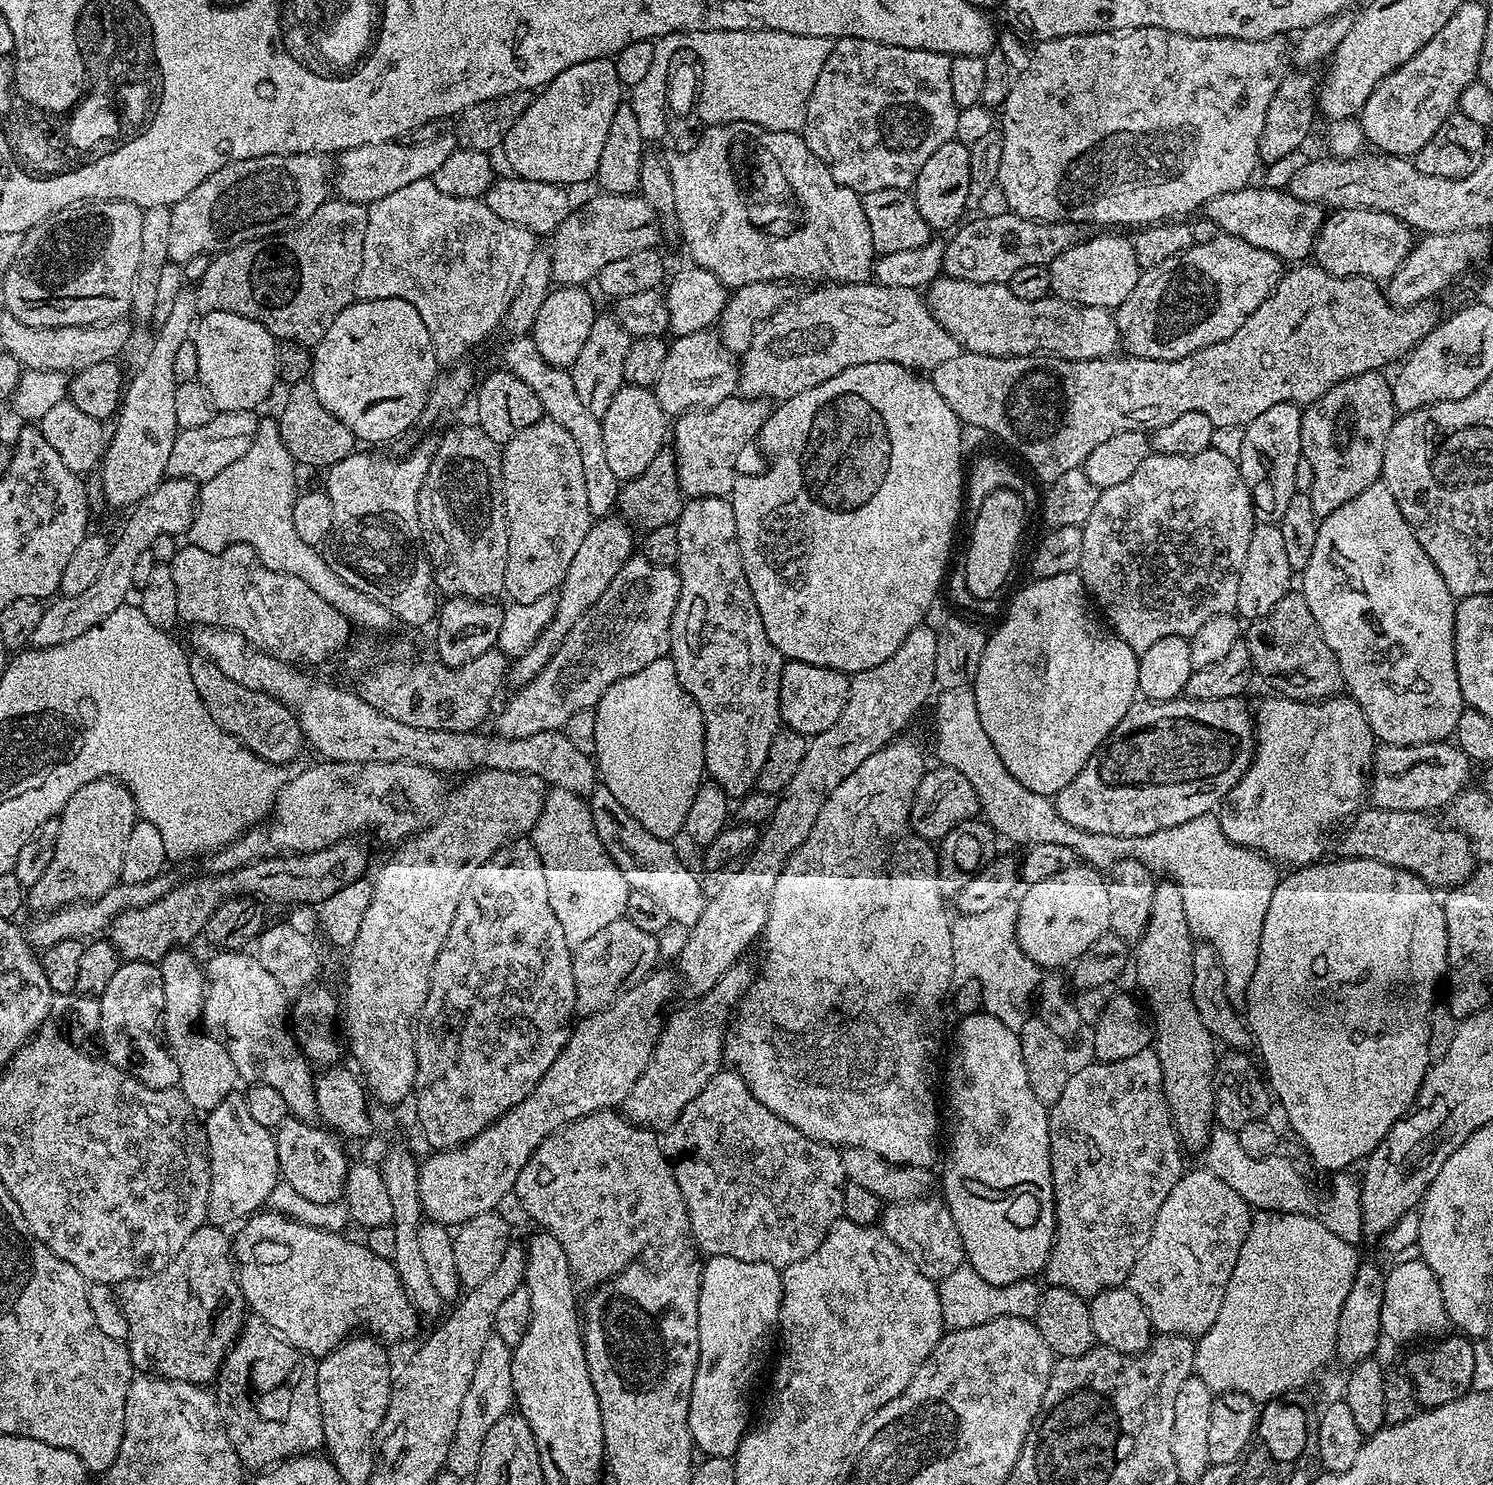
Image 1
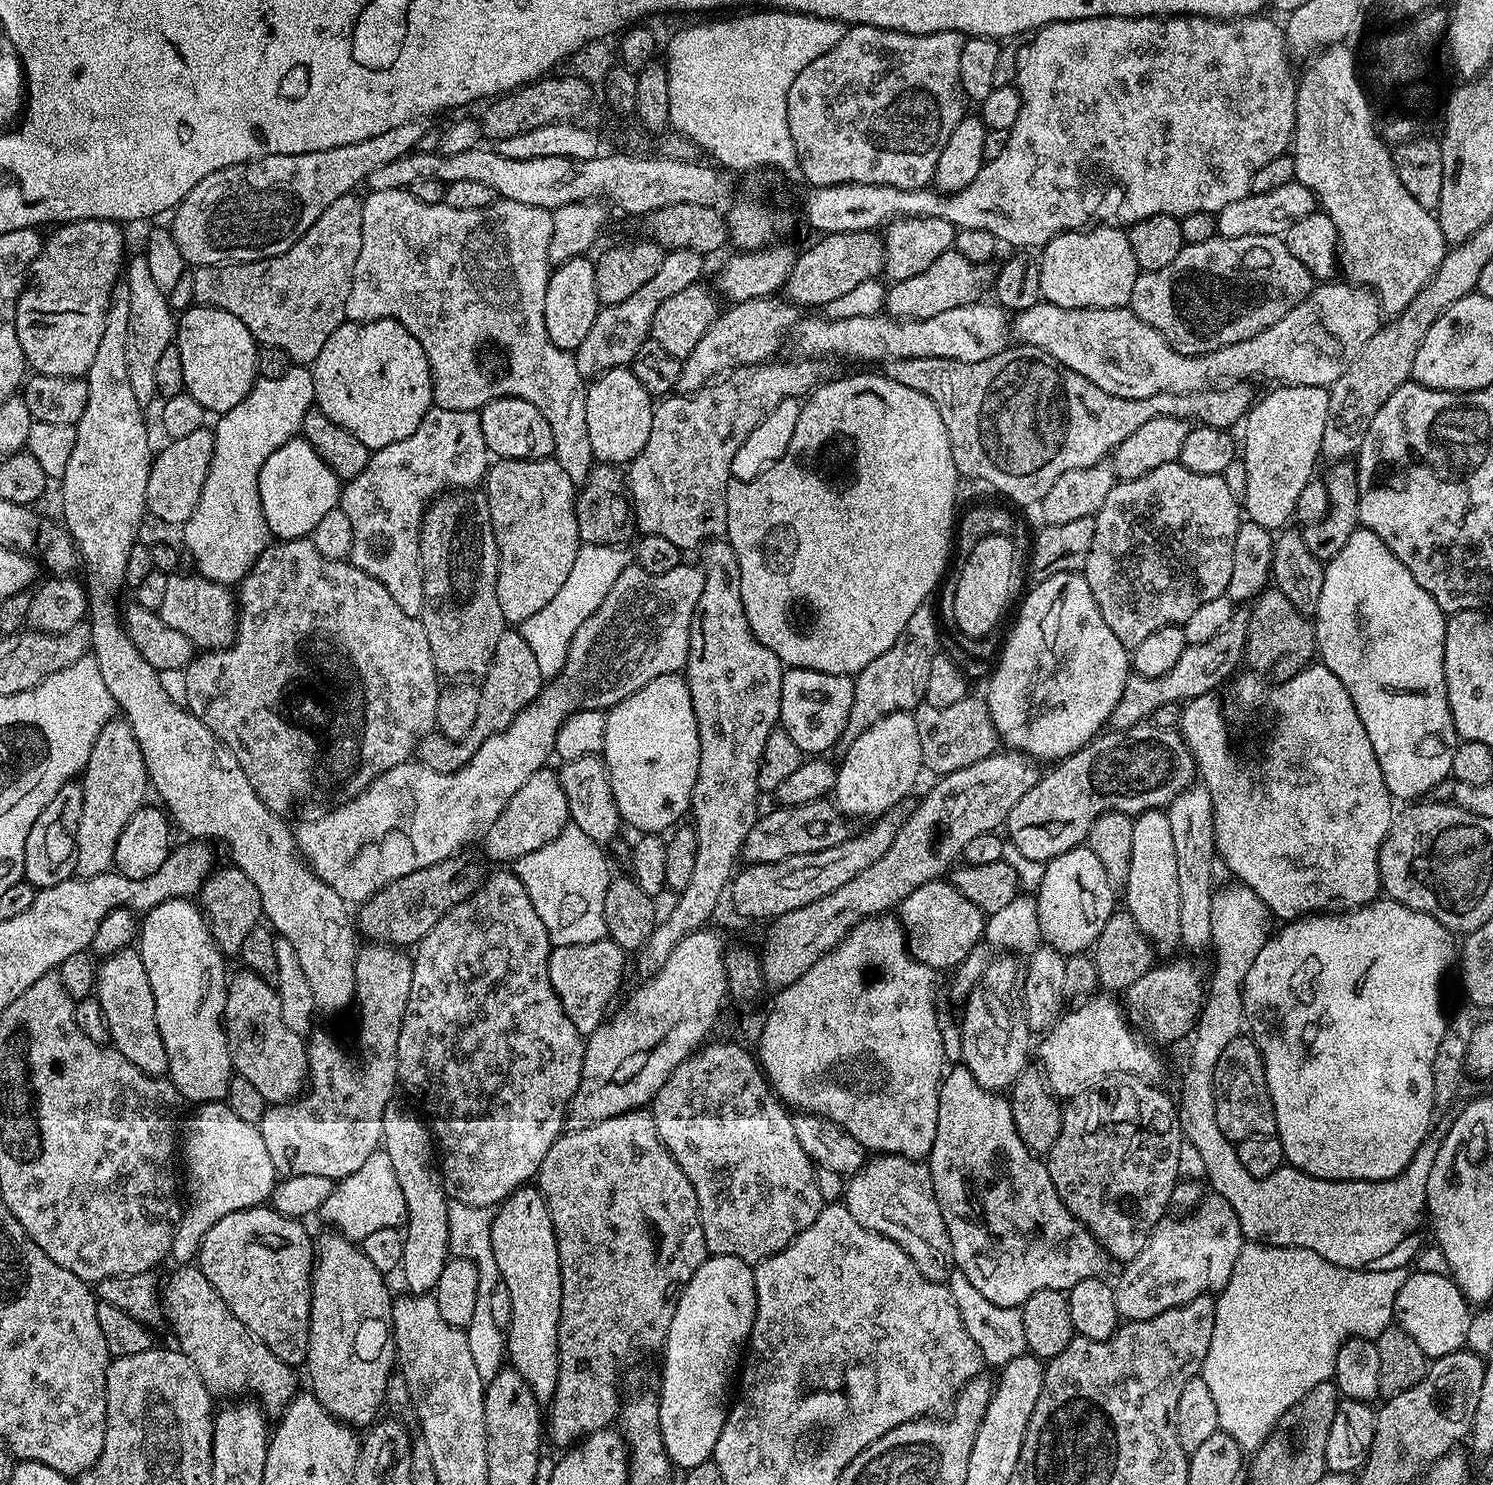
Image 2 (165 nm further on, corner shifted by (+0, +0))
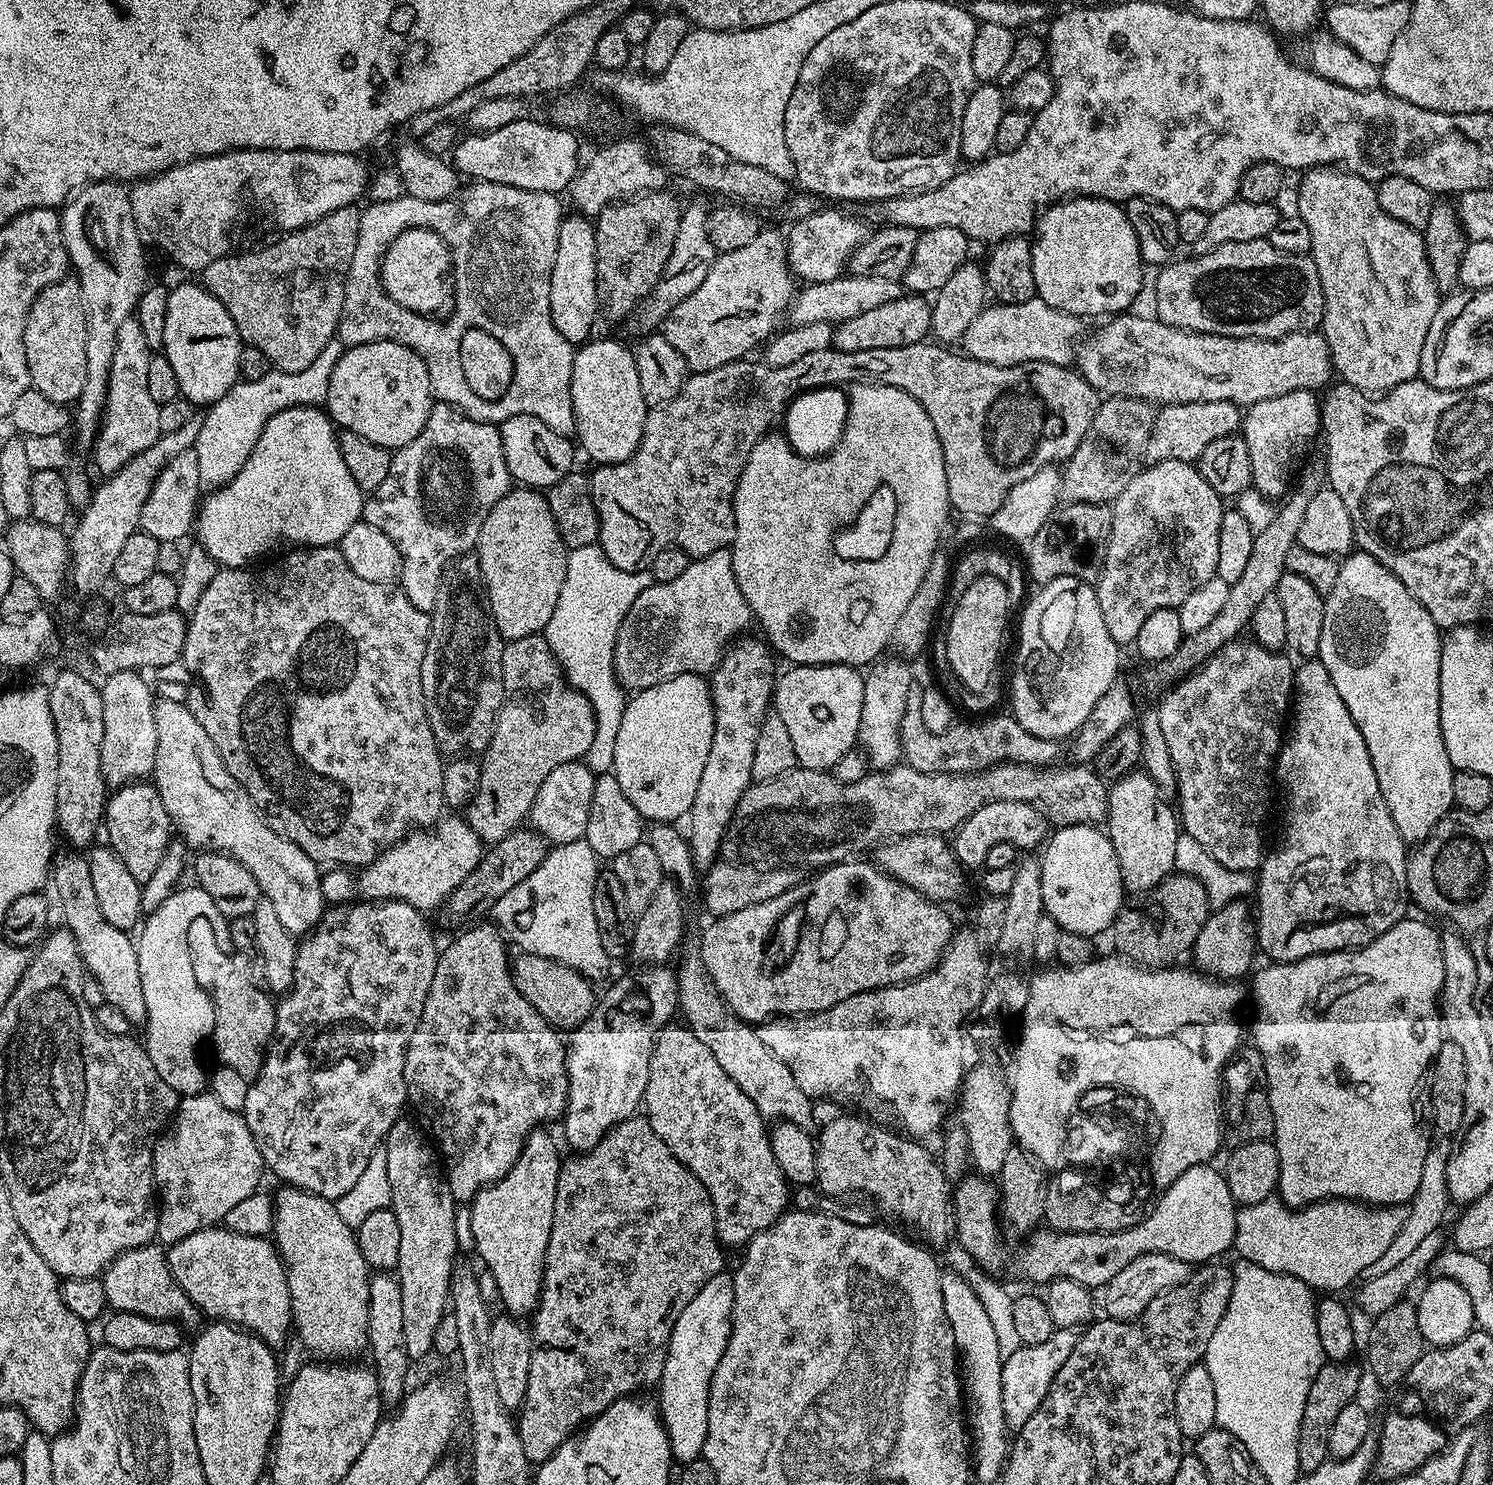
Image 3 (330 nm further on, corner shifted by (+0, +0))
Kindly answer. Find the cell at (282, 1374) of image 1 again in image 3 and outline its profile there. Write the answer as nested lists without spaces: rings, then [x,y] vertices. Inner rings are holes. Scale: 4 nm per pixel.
[[[159,1243],[143,1244],[109,1264],[102,1273],[104,1282],[104,1298],[109,1309],[130,1314],[142,1314],[155,1320],[175,1320],[181,1329],[199,1329],[202,1313],[196,1304],[178,1286],[174,1274],[170,1274],[170,1266],[165,1249]]]

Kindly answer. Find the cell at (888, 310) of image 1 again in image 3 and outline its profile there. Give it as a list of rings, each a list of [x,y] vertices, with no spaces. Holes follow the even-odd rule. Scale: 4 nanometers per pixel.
[[[1038,298],[1025,304],[996,302],[985,306],[974,318],[970,330],[966,330],[964,335],[962,352],[981,364],[993,364],[999,368],[1022,362],[1050,362],[1068,366],[1076,360],[1076,350],[1082,340],[1080,324],[1081,317],[1058,310]]]

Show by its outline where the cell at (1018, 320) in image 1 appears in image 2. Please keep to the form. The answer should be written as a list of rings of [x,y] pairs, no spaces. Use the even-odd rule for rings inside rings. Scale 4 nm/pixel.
[[[1320,282],[1313,287],[1311,294],[1302,302],[1298,302],[1298,306],[1294,306],[1294,310],[1290,310],[1290,314],[1286,314],[1286,318],[1278,318],[1278,322],[1274,322],[1274,326],[1270,326],[1266,330],[1262,330],[1258,334],[1254,334],[1254,338],[1246,338],[1237,344],[1231,344],[1225,348],[1219,348],[1213,352],[1208,352],[1204,356],[1180,356],[1166,342],[1166,338],[1162,338],[1162,334],[1158,334],[1158,330],[1154,330],[1154,326],[1150,326],[1146,322],[1142,322],[1142,318],[1138,318],[1132,313],[1131,307],[1127,308],[1063,308],[1057,304],[1041,302],[1030,306],[1026,310],[1015,313],[1014,319],[1010,324],[1010,332],[1019,343],[1029,344],[1035,348],[1046,350],[1046,354],[1050,354],[1050,358],[1054,358],[1062,366],[1066,366],[1070,370],[1074,370],[1078,374],[1082,374],[1082,378],[1086,378],[1090,382],[1094,382],[1094,386],[1098,386],[1102,390],[1106,390],[1106,394],[1114,394],[1118,398],[1150,398],[1159,392],[1202,392],[1205,390],[1216,390],[1221,386],[1231,385],[1233,382],[1257,382],[1256,380],[1276,380],[1277,385],[1287,386],[1318,386],[1319,388],[1328,388],[1335,380],[1342,378],[1342,374],[1346,374],[1346,366],[1350,366],[1350,362],[1354,362],[1354,358],[1358,358],[1362,346],[1366,346],[1366,342],[1370,342],[1370,338],[1376,331],[1382,327],[1382,309],[1380,301],[1376,299],[1376,293],[1371,288],[1361,288],[1351,282]]]

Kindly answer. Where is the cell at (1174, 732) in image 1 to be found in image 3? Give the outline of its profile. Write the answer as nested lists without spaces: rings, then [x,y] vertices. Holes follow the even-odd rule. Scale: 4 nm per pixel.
[[[992,800],[989,804],[983,804],[981,808],[974,810],[974,814],[962,821],[959,828],[955,829],[956,840],[951,841],[951,846],[965,869],[979,869],[983,865],[986,853],[998,842],[1010,842],[1018,850],[1036,850],[1049,839],[1048,831],[1048,820],[1036,805],[1013,800]]]

